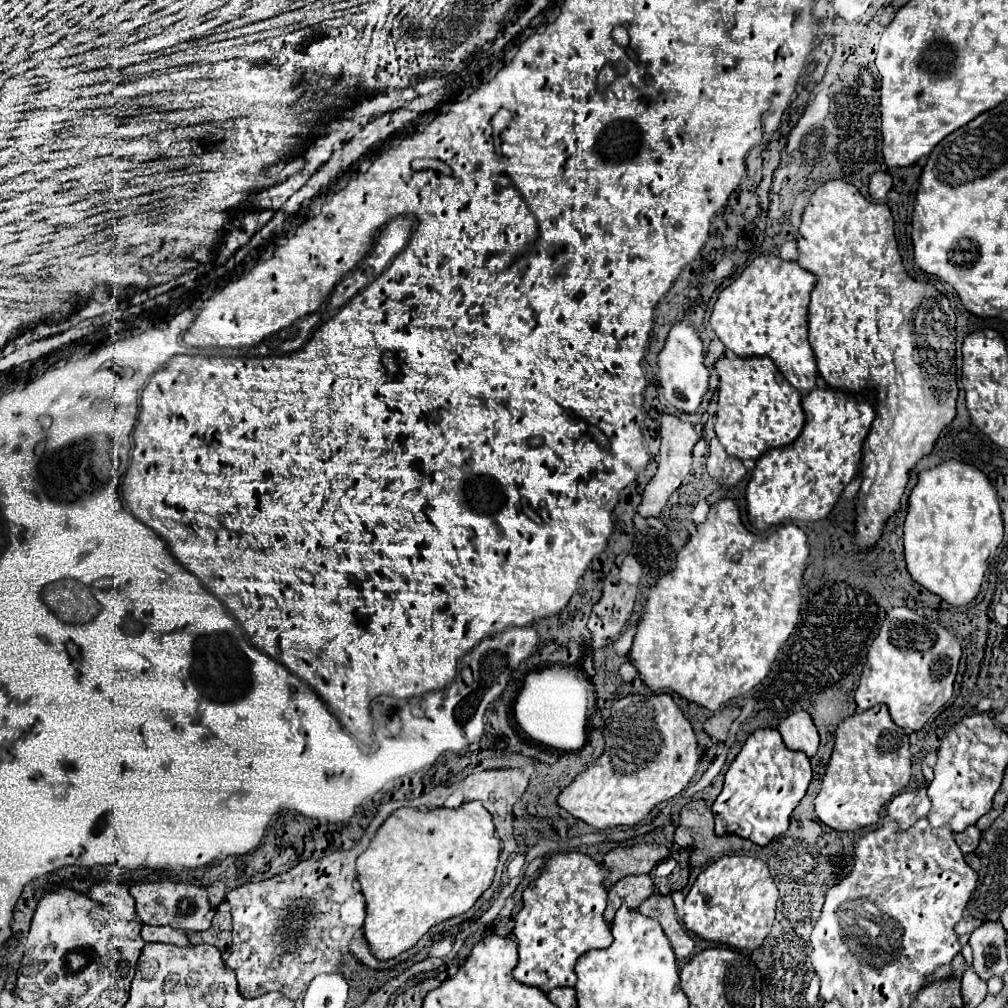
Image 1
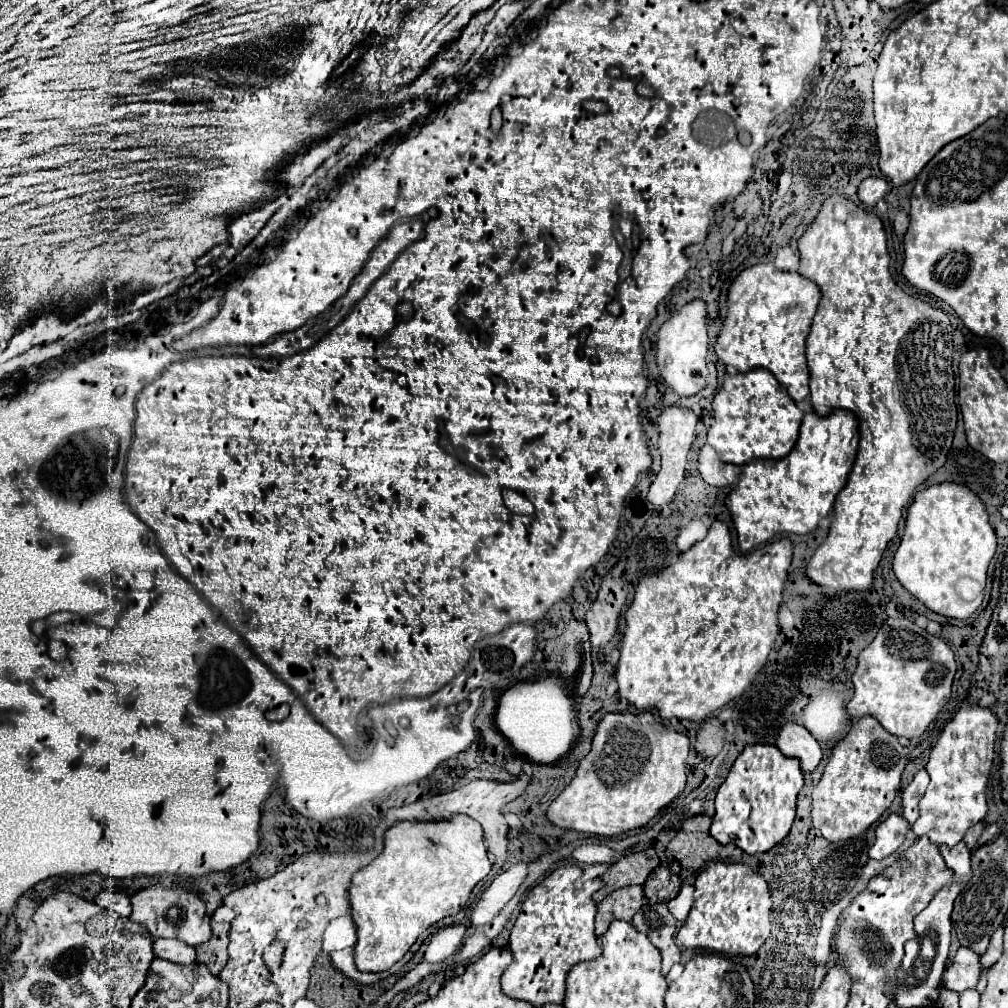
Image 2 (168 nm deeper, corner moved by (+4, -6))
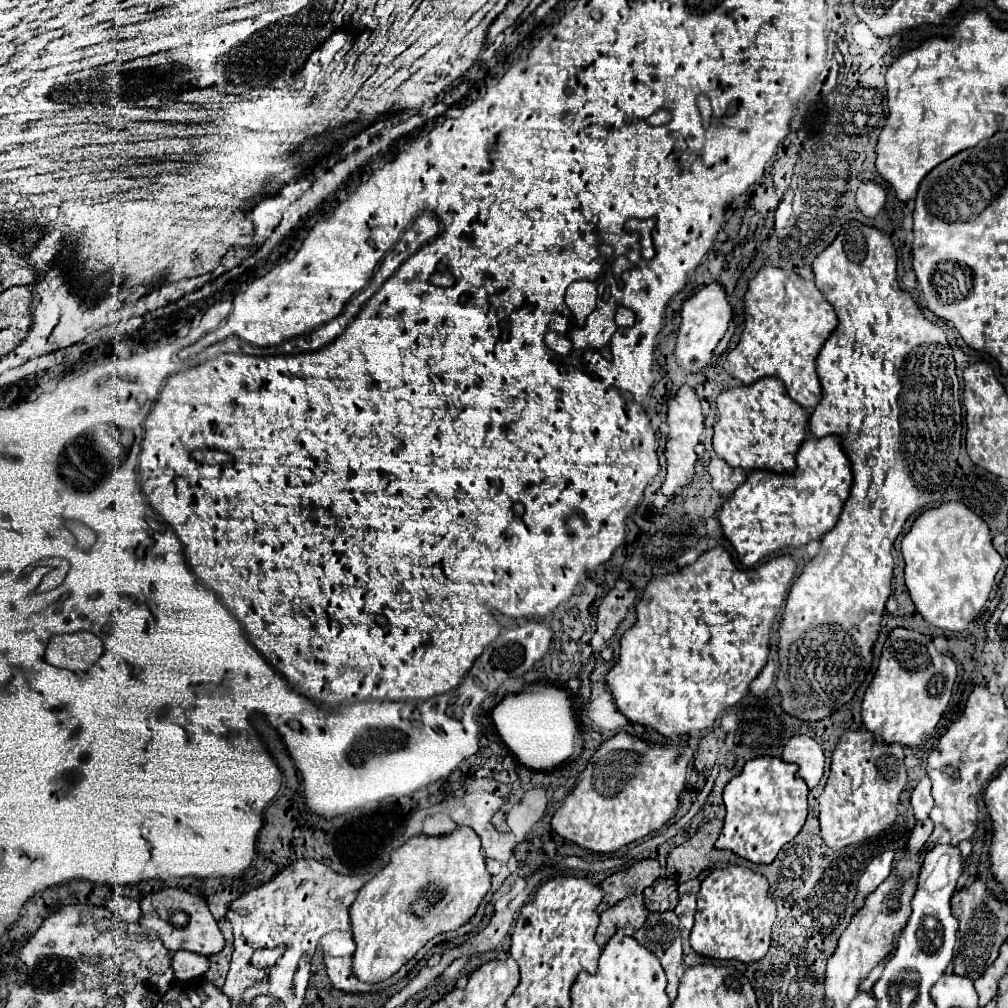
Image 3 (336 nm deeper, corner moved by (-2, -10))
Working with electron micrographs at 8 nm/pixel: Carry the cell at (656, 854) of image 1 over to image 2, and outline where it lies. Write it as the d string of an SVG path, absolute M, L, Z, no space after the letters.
M645 850L645 852L623 856L619 862L611 864L609 870L601 876L603 888L593 894L593 900L601 902L613 890L633 886L633 884L643 884L647 876L651 874L651 870L655 870L657 866L659 866L659 858L655 850Z

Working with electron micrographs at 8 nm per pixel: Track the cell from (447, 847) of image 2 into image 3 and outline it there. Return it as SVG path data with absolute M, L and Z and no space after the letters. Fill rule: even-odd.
M459 826L451 834L443 836L413 836L403 846L395 848L391 854L391 862L371 878L357 894L351 906L351 930L357 944L353 954L353 974L361 982L381 982L391 978L407 960L411 960L433 936L455 930L463 926L477 910L481 898L491 888L491 874L487 872L481 840L475 830L469 826ZM419 900L427 900L429 908L419 916L413 912L413 906Z

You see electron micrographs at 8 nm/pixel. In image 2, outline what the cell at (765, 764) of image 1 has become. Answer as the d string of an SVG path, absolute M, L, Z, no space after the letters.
M753 744L747 746L735 760L729 776L719 786L715 796L715 816L711 836L719 844L735 844L747 854L769 852L781 842L795 820L797 794L803 786L803 772L797 758L787 758L777 746Z

